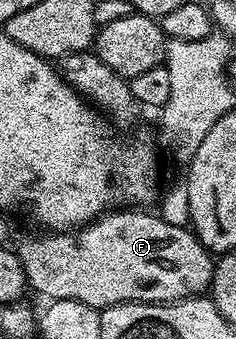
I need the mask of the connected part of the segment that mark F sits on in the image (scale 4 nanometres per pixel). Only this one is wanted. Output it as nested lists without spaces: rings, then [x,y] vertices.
[[[112,210],[97,220],[92,220],[83,227],[66,232],[57,232],[54,230],[44,231],[43,236],[31,236],[28,240],[23,240],[17,247],[17,255],[19,264],[23,267],[23,273],[27,279],[28,289],[33,293],[40,292],[41,295],[47,296],[48,301],[53,300],[72,300],[73,302],[85,302],[85,306],[90,308],[112,308],[115,304],[171,304],[174,300],[183,300],[187,296],[201,296],[210,289],[211,279],[213,278],[213,270],[215,269],[215,260],[212,253],[207,251],[207,247],[195,237],[190,227],[182,228],[181,226],[169,226],[169,222],[165,222],[163,217],[158,214],[143,212],[147,210]]]

